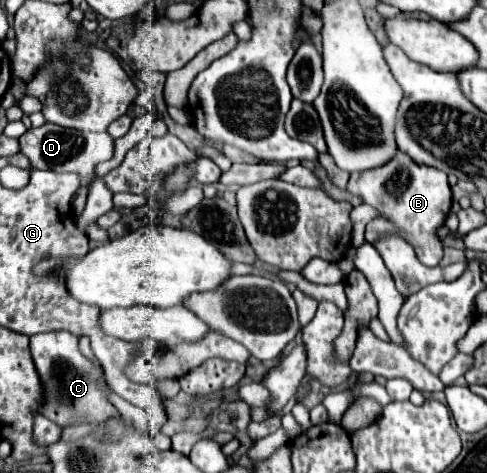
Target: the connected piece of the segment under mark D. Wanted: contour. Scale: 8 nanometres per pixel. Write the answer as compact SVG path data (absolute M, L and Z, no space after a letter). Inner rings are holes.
M44 123L38 129L28 129L20 139L20 153L30 159L34 169L50 169L56 173L76 173L80 175L82 185L90 185L96 177L94 169L98 163L108 161L114 155L114 139L104 133L78 133L72 129L64 129L52 123Z

